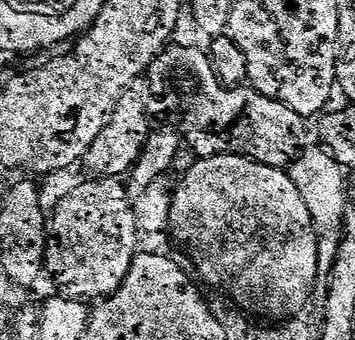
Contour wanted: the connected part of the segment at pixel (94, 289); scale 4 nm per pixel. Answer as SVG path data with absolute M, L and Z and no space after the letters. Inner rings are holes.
M97 178L95 185L83 189L73 186L71 192L55 207L55 215L49 219L49 239L44 259L46 272L55 279L58 298L78 303L93 303L110 297L119 290L129 273L131 263L140 250L141 236L131 200L127 198L127 188L118 178Z

